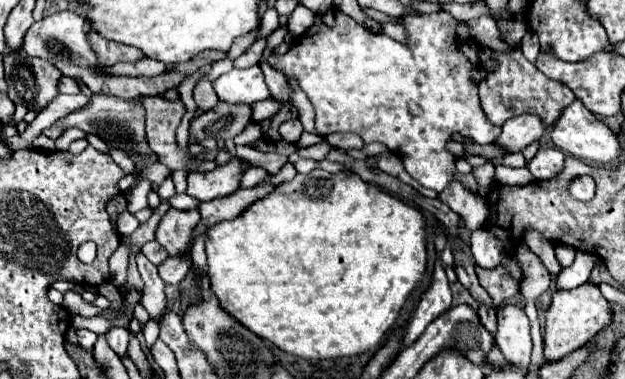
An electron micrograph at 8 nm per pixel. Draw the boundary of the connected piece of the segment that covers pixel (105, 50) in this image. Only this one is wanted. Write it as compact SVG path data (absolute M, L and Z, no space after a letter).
M87 33L87 37L89 37L91 47L95 49L95 53L99 57L99 63L103 67L115 65L119 61L137 61L137 59L143 59L143 55L139 53L139 49L131 49L129 45L119 45L119 43L107 41L103 37L97 37L97 33Z

